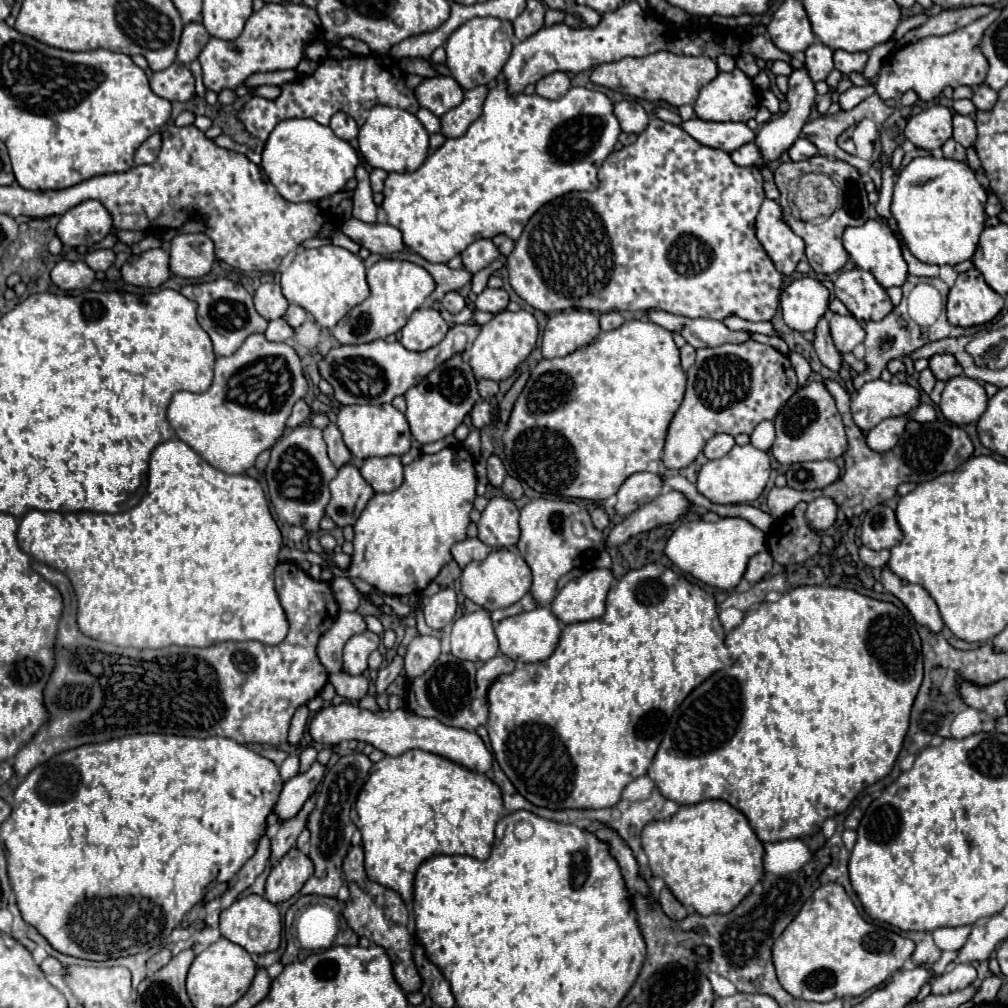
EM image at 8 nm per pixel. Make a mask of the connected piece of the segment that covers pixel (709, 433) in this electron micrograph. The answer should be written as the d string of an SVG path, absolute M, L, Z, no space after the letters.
M746 340L742 344L700 348L694 366L688 368L684 400L668 426L662 456L664 466L672 470L686 468L716 434L752 434L762 420L774 420L796 390L798 380L792 362L772 346Z

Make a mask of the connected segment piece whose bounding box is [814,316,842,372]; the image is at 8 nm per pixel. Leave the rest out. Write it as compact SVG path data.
M822 316L814 328L814 350L820 358L820 362L824 366L828 366L830 370L838 372L840 370L840 364L842 364L842 358L840 358L840 352L836 350L832 338L830 338L830 330L828 330L828 318Z

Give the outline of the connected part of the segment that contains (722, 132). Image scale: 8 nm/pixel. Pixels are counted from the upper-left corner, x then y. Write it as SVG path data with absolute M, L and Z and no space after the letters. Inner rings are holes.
M694 118L682 122L682 128L700 144L724 150L728 154L756 138L756 134L744 122L704 122Z

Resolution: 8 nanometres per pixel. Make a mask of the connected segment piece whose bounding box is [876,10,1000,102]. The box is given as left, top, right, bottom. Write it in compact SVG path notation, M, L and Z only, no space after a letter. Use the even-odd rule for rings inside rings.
M992 10L988 16L978 18L976 22L946 34L946 36L928 36L922 38L916 44L908 44L902 46L898 50L894 50L886 62L882 64L882 70L878 74L878 82L876 82L876 90L910 90L910 88L918 88L920 86L920 76L924 74L924 102L934 100L944 86L978 86L984 82L988 66L986 66L986 58L980 54L980 38L984 34L984 30L998 18L1000 10Z

